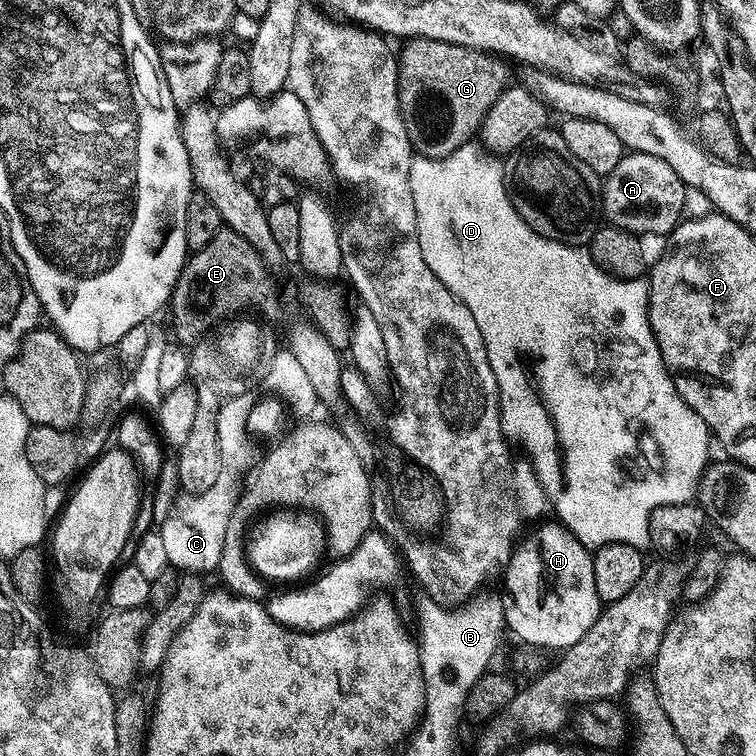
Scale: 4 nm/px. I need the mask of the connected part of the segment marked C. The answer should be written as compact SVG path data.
M223 470L214 486L198 496L181 493L169 508L158 531L162 536L168 563L171 567L192 574L212 573L219 567L226 526L236 504L238 488L230 470Z

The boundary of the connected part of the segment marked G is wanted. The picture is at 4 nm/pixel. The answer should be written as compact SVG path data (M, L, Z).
M412 38L407 41L404 53L398 56L398 91L406 122L408 137L413 149L421 156L441 160L463 144L469 143L484 125L486 114L502 93L510 87L507 59L494 56L490 52L479 52L466 46L458 46L441 40Z

